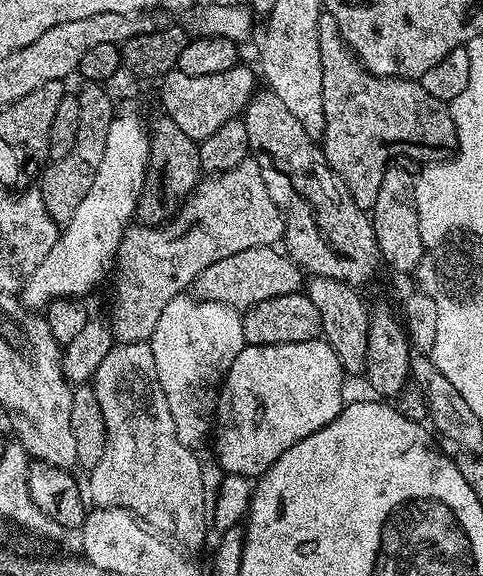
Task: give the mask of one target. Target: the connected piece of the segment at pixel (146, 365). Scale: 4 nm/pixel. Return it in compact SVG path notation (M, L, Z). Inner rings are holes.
M148 342L114 343L107 358L99 362L91 387L103 410L107 442L99 466L88 473L88 499L99 508L126 508L150 529L168 534L182 549L203 547L207 522L203 518L202 461L175 434L151 346Z

